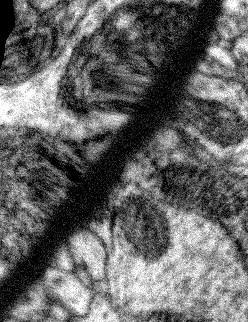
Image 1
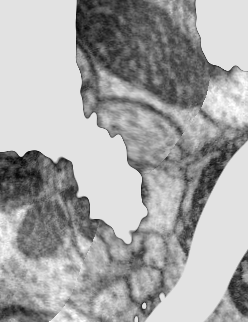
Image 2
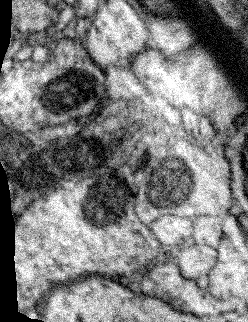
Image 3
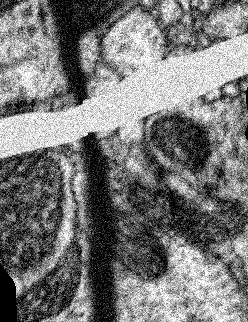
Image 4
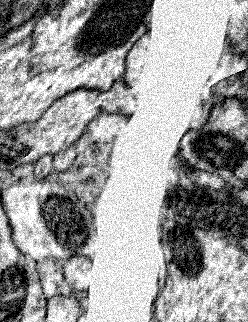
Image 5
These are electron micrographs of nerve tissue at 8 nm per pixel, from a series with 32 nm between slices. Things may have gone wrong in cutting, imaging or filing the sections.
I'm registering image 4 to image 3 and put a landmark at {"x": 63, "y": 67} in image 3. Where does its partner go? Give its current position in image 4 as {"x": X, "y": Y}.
{"x": 186, "y": 108}

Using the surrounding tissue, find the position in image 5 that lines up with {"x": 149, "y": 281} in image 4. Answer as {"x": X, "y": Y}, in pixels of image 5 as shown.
{"x": 193, "y": 279}

